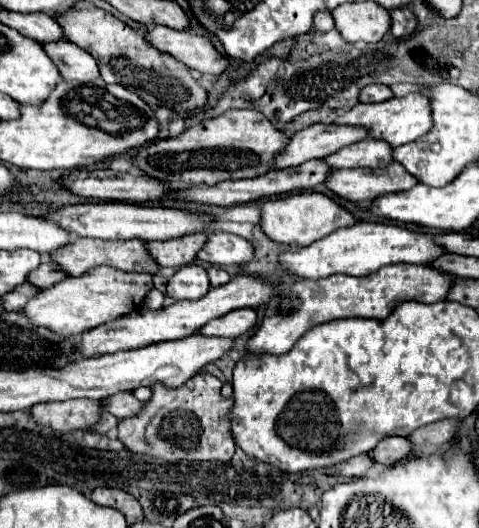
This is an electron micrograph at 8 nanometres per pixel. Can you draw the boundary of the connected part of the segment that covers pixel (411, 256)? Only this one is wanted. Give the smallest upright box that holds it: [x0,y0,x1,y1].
[280,221,446,279]

